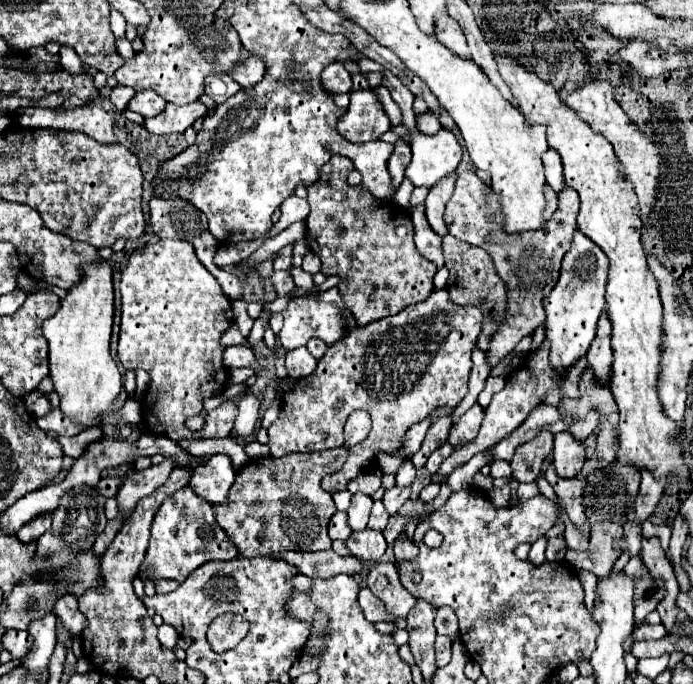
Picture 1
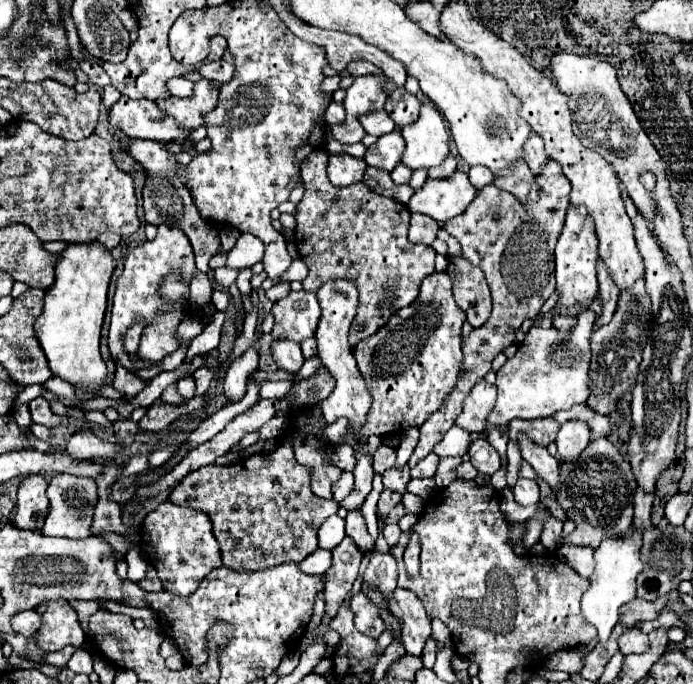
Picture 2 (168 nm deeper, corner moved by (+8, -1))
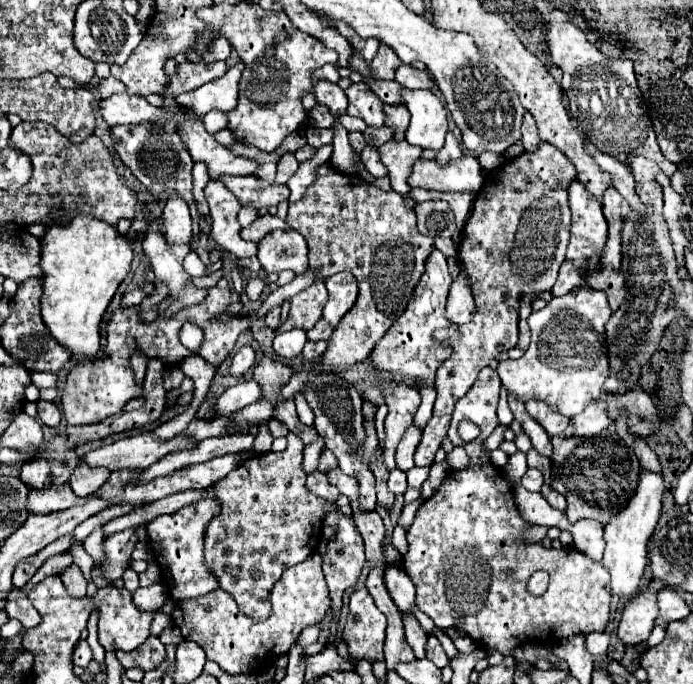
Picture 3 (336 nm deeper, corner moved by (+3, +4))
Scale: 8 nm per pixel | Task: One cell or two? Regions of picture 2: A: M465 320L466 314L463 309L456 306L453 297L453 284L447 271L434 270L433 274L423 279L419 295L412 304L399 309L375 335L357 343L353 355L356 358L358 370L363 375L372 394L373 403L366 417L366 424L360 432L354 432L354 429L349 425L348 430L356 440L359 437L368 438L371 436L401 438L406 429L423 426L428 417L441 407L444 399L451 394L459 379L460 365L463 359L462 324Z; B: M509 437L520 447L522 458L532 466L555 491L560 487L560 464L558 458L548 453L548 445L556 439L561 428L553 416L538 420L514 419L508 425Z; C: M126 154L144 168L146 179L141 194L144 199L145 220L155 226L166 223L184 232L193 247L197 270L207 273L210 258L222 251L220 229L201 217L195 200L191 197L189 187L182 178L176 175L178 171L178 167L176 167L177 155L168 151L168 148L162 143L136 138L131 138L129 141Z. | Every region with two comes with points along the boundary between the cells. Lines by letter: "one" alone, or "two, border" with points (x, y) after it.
A: one
B: two, border (516, 441), (521, 433), (525, 433), (533, 441), (545, 447)
C: one

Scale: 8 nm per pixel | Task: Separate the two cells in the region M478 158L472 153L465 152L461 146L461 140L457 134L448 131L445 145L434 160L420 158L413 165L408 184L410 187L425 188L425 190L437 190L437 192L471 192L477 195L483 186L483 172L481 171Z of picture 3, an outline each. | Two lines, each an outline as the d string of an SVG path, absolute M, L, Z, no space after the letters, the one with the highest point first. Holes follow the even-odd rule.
M448 131L445 145L443 148L441 148L441 150L439 150L439 153L434 160L437 162L437 165L444 167L450 166L450 164L456 162L456 160L459 160L464 153L465 150L463 150L463 146L461 146L461 140L459 136Z
M465 152L450 166L437 165L435 160L420 158L413 165L408 184L410 187L437 190L437 192L471 192L477 195L483 186L483 172L478 158Z

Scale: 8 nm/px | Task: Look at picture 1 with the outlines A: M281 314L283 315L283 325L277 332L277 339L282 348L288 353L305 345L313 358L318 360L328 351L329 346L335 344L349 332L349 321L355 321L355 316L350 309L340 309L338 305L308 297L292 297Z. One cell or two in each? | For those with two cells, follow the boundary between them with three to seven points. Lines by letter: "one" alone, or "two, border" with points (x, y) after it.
A: two, border (305, 345), (314, 336), (322, 340), (328, 347)

